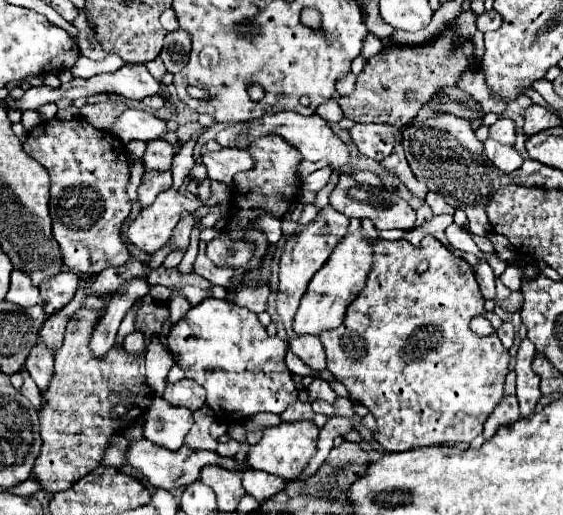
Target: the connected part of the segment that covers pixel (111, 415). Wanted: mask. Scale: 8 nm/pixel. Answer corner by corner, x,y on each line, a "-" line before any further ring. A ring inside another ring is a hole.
81,307
67,323
63,345
55,351
53,379
39,409
41,453
33,465
33,479
47,493
67,491
77,479
99,467
113,435
129,427
147,411
153,391
147,383
145,355
131,355
115,345
107,357
95,359
89,341
105,309

